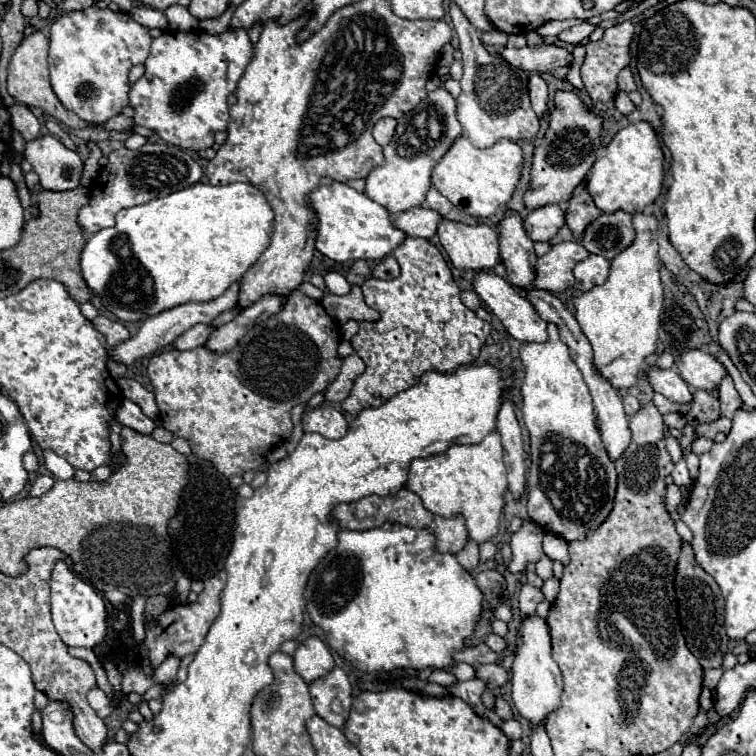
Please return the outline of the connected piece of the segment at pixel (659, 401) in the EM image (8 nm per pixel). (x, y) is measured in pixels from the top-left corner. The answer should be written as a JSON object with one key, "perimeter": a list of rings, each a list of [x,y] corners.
{"perimeter":[[[654,394],[654,404],[660,410],[660,414],[668,414],[668,412],[686,414],[690,410],[690,404],[676,404],[676,402],[668,400],[666,396],[660,396],[660,394]]]}

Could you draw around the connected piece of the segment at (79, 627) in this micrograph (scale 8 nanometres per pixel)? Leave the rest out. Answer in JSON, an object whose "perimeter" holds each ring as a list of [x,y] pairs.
{"perimeter":[[[58,560],[50,578],[52,586],[52,620],[62,642],[68,646],[94,648],[104,642],[110,626],[110,616],[104,596],[86,580],[82,580],[64,560]]]}

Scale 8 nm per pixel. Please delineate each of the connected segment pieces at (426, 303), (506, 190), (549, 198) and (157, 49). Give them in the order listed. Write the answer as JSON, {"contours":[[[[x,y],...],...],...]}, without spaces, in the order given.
{"contours":[[[[406,238],[404,244],[394,252],[394,258],[400,264],[402,274],[394,280],[376,280],[368,278],[362,284],[364,300],[370,308],[380,312],[378,322],[360,322],[358,334],[352,338],[352,346],[356,354],[362,356],[366,362],[366,372],[360,374],[342,402],[342,408],[348,414],[358,414],[362,408],[378,408],[388,402],[394,394],[408,390],[410,386],[418,384],[420,376],[428,370],[452,372],[452,368],[460,364],[472,364],[480,354],[480,348],[490,334],[490,324],[480,320],[472,310],[468,310],[460,300],[460,288],[452,278],[448,262],[440,254],[440,250],[430,244],[426,238]]],[[[462,136],[436,164],[432,172],[432,186],[442,196],[446,196],[458,210],[474,218],[488,218],[498,208],[504,208],[512,200],[516,184],[520,182],[522,176],[522,162],[524,154],[516,142],[502,140],[492,148],[480,150],[474,148],[466,136]]],[[[556,90],[554,108],[550,112],[550,124],[544,138],[538,142],[532,160],[532,180],[524,194],[524,202],[530,210],[546,204],[564,204],[572,196],[574,188],[586,178],[588,170],[598,158],[598,148],[602,144],[602,118],[586,108],[578,92]]],[[[244,28],[226,30],[222,34],[208,32],[166,32],[152,40],[152,50],[144,62],[146,74],[132,84],[130,106],[136,110],[134,120],[158,132],[168,144],[204,150],[214,144],[214,134],[228,126],[226,98],[238,86],[254,46]]]]}

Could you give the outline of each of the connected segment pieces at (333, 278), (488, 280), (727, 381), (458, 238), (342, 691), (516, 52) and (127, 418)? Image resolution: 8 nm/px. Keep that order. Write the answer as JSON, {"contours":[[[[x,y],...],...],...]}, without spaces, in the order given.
{"contours":[[[[328,272],[324,276],[324,282],[326,282],[326,290],[332,292],[332,294],[348,294],[350,292],[350,284],[346,282],[346,278],[338,272]]],[[[480,272],[474,278],[474,290],[480,296],[480,300],[484,300],[488,304],[488,308],[500,318],[500,322],[504,324],[504,328],[508,330],[508,334],[512,338],[516,338],[520,342],[546,342],[548,340],[548,332],[546,332],[548,322],[542,320],[538,316],[538,312],[534,310],[534,306],[524,296],[520,296],[504,278],[490,274],[490,272]]],[[[724,376],[720,390],[718,390],[718,400],[720,400],[720,414],[726,418],[732,418],[732,414],[742,406],[742,400],[740,400],[730,376]]],[[[444,220],[438,238],[458,270],[492,270],[500,262],[498,232],[488,224],[468,226]]],[[[334,668],[328,676],[310,684],[310,696],[316,714],[328,724],[342,728],[348,720],[352,706],[352,684],[342,668]]],[[[540,44],[540,46],[524,46],[524,48],[504,48],[502,58],[512,66],[532,72],[552,72],[562,66],[570,66],[574,54],[564,46],[556,44]]],[[[124,400],[122,406],[120,406],[120,412],[116,412],[116,420],[122,424],[122,426],[128,426],[128,428],[134,428],[136,432],[140,434],[152,434],[154,428],[158,426],[156,420],[148,418],[140,406],[132,400]]]]}

